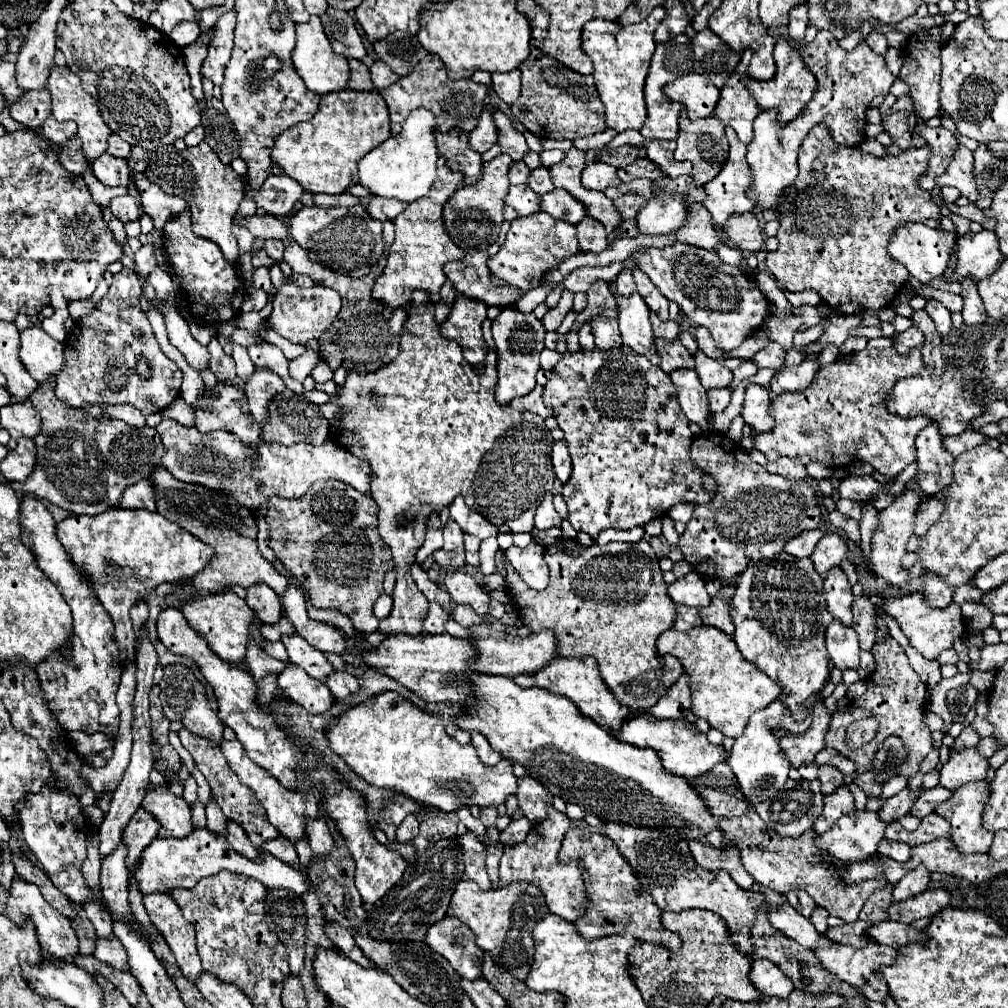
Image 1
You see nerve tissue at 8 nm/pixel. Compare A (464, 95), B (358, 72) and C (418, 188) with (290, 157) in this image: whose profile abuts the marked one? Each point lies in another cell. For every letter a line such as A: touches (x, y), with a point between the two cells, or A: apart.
A: touches (387, 109)
B: touches (360, 90)
C: touches (366, 153)

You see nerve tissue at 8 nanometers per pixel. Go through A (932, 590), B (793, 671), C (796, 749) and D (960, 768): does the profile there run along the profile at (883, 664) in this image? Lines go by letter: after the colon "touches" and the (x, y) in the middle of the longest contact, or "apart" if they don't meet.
A: apart
B: apart
C: touches (826, 731)
D: apart

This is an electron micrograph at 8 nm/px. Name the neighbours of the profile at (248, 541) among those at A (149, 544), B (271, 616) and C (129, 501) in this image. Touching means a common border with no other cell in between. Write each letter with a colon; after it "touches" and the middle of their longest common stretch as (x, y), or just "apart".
A: touches (194, 536)
B: touches (267, 585)
C: touches (153, 493)

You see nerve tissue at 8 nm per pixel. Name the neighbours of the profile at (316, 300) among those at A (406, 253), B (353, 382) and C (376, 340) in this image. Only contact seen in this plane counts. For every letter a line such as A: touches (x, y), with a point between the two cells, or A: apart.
A: apart
B: apart
C: touches (340, 307)

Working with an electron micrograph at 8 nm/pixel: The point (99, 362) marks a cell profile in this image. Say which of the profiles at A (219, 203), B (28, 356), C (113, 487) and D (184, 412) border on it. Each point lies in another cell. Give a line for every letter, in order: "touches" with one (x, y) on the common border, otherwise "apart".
A: apart
B: touches (64, 360)
C: touches (63, 400)
D: touches (170, 403)

